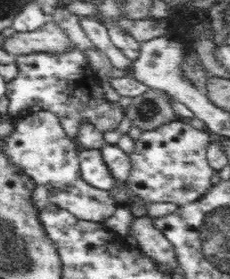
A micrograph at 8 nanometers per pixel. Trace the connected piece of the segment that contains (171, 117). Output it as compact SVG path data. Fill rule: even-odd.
M150 89L133 98L125 116L130 120L131 126L136 126L143 131L154 130L163 124L180 120L180 116L174 113L169 100L173 100L171 94Z

